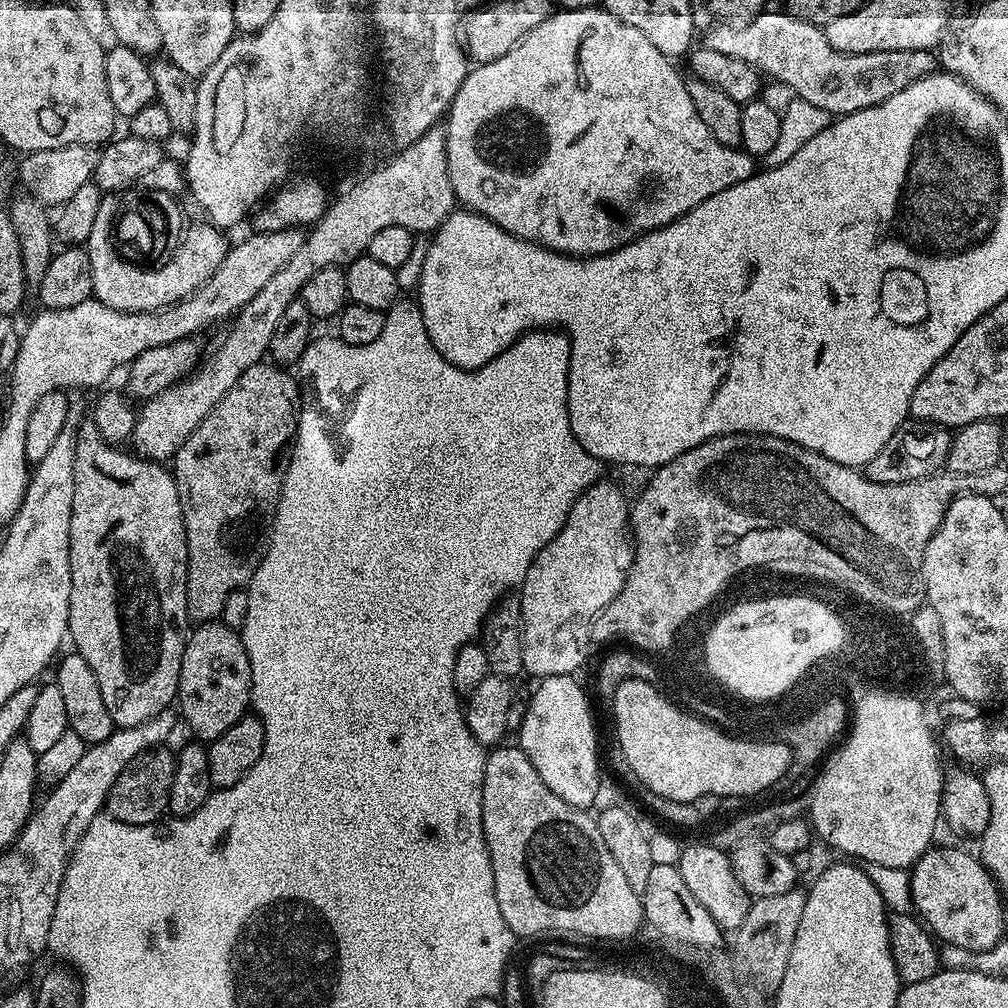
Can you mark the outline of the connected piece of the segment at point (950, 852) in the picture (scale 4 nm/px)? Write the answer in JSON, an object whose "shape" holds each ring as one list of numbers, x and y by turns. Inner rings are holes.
{"shape":[[933,846,912,865,910,877,911,907,915,909,919,919,923,921,937,941,962,946,966,950,990,950,1005,939,1004,904,1000,901,1001,889,992,879,992,873,980,863,973,853,971,856,970,853,963,852,960,848]]}

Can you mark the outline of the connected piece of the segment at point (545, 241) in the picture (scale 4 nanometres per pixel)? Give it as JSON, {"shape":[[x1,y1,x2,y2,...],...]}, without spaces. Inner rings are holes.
{"shape":[[603,7,553,11,552,16,542,22,538,30,530,30,530,34,526,34,526,38,514,50,502,54,502,58,494,62,473,67,452,100,443,130,450,186,457,201,467,211,485,216,518,238,552,248,565,256,587,258,613,252,647,232,665,228,694,206,706,202,706,198,755,176,758,171,757,161,740,148,722,146,722,142,710,134,702,118,698,118,698,110,694,110,694,102,690,102,685,77,680,77,679,70,672,64,675,63,664,56,662,50,658,50,658,46,654,46,654,42,642,34,642,30,622,22,622,18,614,18,614,14,604,11]]}

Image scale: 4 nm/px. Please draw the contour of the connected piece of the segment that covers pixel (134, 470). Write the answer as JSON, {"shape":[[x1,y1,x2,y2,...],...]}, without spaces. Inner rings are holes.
{"shape":[[88,418,81,423,79,430,76,432,76,449,74,450,74,506,70,514,70,614,68,615,68,636,73,640,75,651,79,652,86,662,90,662,90,670,94,670,94,678,98,678,98,687,102,690,102,699,106,701,106,710,110,710,110,718,116,723,117,728,129,728,138,726,146,722,146,718,154,718,154,714,162,714,173,707,180,691,180,667,182,666,182,654,184,653,184,642,190,635,190,621,188,618,188,603,186,602,186,574,188,573,188,551,186,550,186,526,182,518,182,506,180,505,180,495,176,479,172,477,171,471,163,463,146,460,143,456,124,453,123,447,110,444,98,434,96,424]]}

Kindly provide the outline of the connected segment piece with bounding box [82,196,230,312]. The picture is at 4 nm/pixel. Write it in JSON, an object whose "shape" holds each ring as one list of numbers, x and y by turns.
{"shape":[[104,196,89,238,82,245,90,258,92,271,92,296,106,306,119,312,156,312,159,308,169,308,179,300,197,292,218,270,224,255,228,253,229,241,224,241,225,233,211,223,196,224,187,229,181,239,180,248,161,268,141,268,133,264,118,251,114,243,114,221,118,216,118,204,111,197]]}

